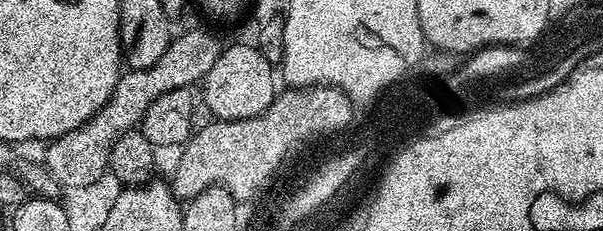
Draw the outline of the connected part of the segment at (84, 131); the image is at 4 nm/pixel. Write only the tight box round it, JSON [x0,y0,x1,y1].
[42,29,225,190]

